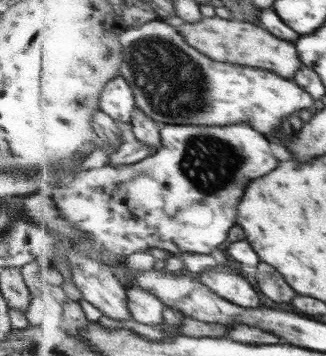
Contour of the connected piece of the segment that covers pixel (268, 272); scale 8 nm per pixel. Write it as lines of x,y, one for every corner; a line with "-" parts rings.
260,263
258,266
256,281
261,292
272,301
291,303
297,297
295,289
291,289
287,285
283,275
275,267
271,267
267,263

